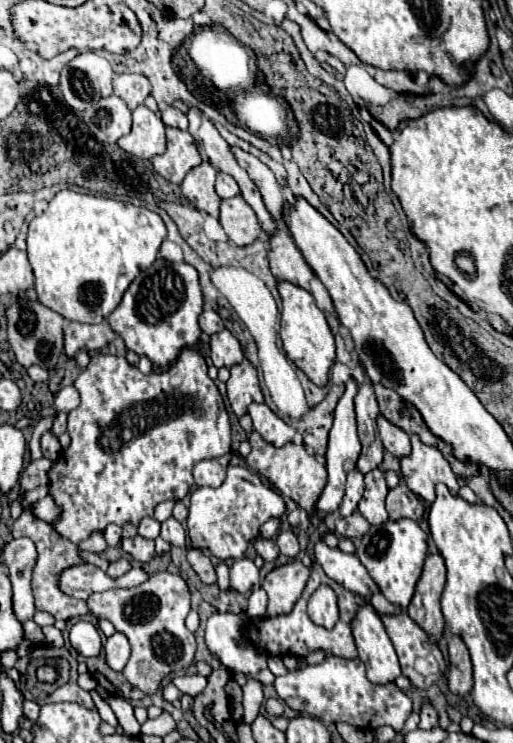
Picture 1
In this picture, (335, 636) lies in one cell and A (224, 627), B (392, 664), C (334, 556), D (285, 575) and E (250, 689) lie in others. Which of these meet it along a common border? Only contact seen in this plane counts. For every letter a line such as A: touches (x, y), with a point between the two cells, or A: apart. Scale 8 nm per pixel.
A: touches (249, 645)
B: touches (352, 630)
C: touches (338, 582)
D: touches (296, 601)
E: apart

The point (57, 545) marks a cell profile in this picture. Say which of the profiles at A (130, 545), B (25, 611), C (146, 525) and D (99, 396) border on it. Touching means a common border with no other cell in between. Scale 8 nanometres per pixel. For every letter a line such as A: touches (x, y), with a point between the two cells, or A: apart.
A: apart
B: touches (33, 568)
C: apart
D: touches (62, 536)

